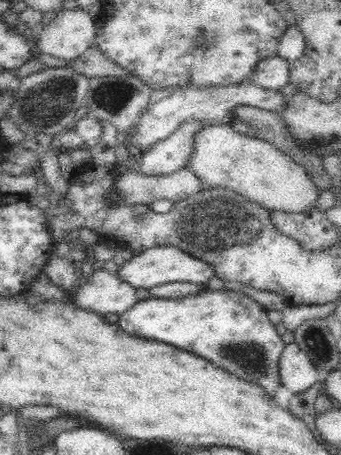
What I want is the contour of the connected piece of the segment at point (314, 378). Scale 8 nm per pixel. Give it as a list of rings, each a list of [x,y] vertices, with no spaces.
[[[292,342],[285,345],[280,360],[278,374],[281,386],[286,387],[292,395],[302,394],[319,382],[319,374],[308,355]]]

